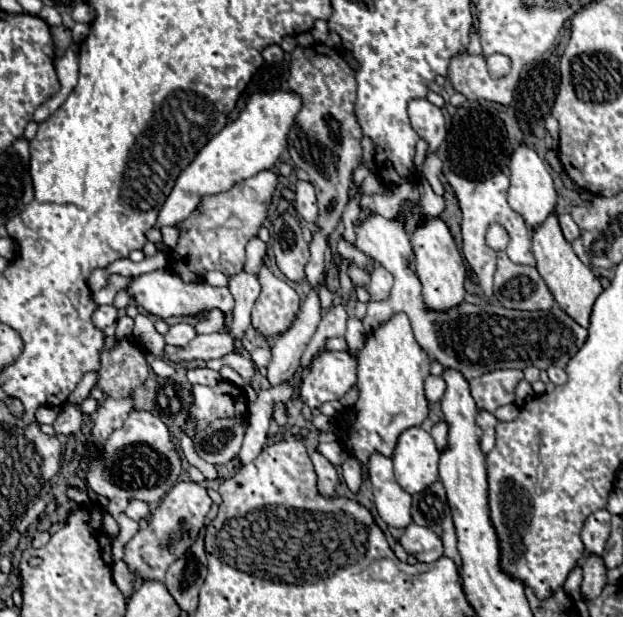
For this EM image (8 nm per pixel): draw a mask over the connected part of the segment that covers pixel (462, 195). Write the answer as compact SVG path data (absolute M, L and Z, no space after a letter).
M445 171L443 173L445 179L449 181L449 185L455 191L455 197L459 201L461 213L463 213L463 221L461 221L461 233L463 233L463 255L467 259L467 263L471 265L473 273L479 279L479 287L483 289L483 293L487 297L493 295L493 273L495 273L495 259L497 253L487 245L485 237L487 237L487 229L493 223L499 223L501 227L505 227L505 231L509 233L509 245L507 245L507 253L509 259L513 263L523 263L523 265L535 265L535 257L531 253L531 237L527 231L527 225L523 223L523 217L513 211L507 203L507 189L509 189L509 177L499 173L491 179L485 181L469 181L463 179L459 175L455 175L453 171Z

